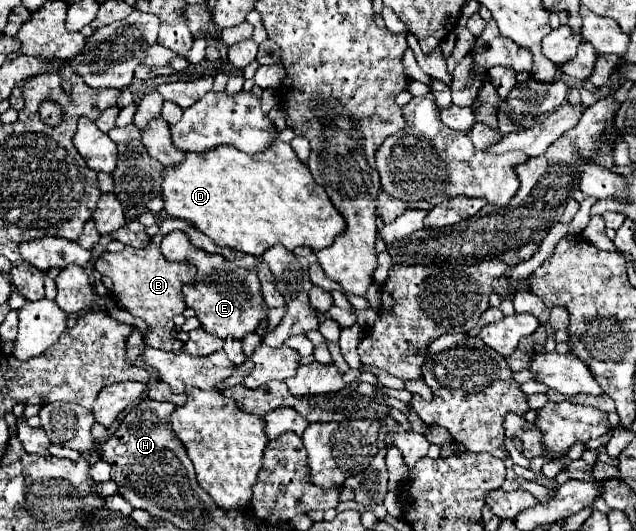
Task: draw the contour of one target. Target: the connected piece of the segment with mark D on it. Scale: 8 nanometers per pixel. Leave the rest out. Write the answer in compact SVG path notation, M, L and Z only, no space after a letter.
M277 143L273 151L261 151L261 155L245 155L235 147L217 147L217 151L209 151L205 159L187 155L177 167L165 169L161 195L167 215L189 221L219 247L231 247L257 257L273 245L283 245L287 251L293 251L297 245L307 245L319 251L329 247L347 227L345 217L335 209L325 189L315 183L307 163L303 163L287 143Z

